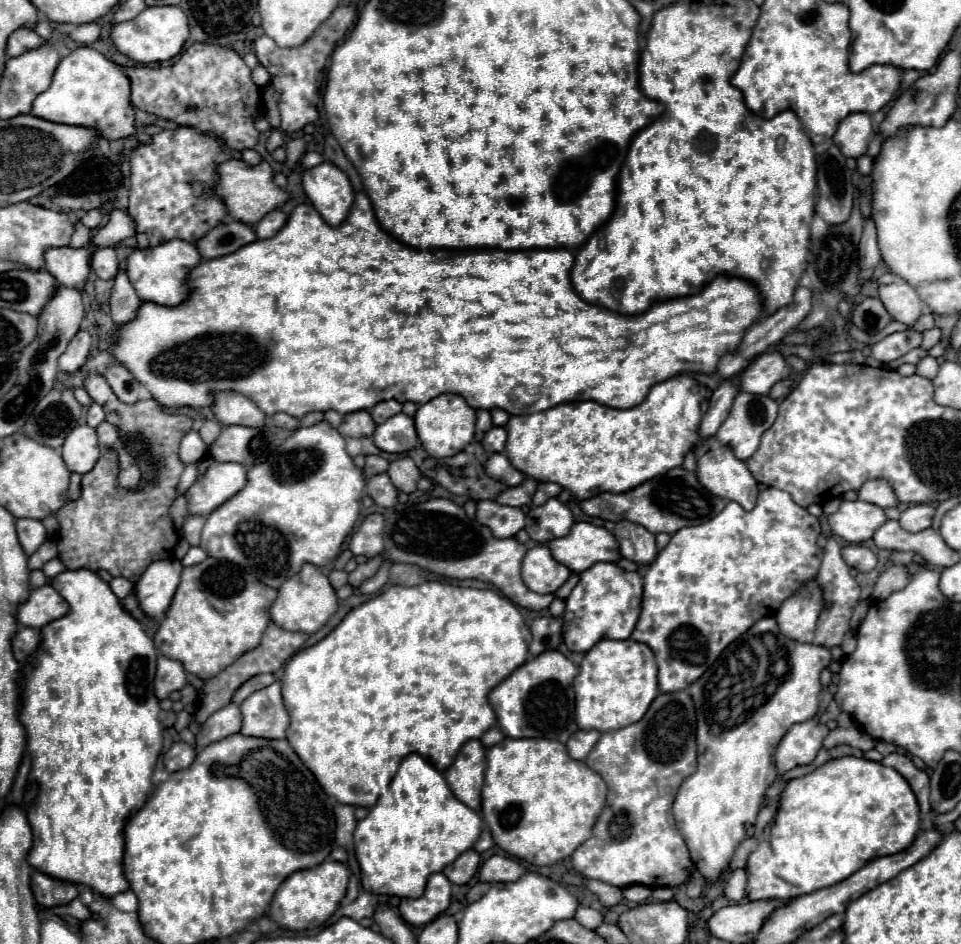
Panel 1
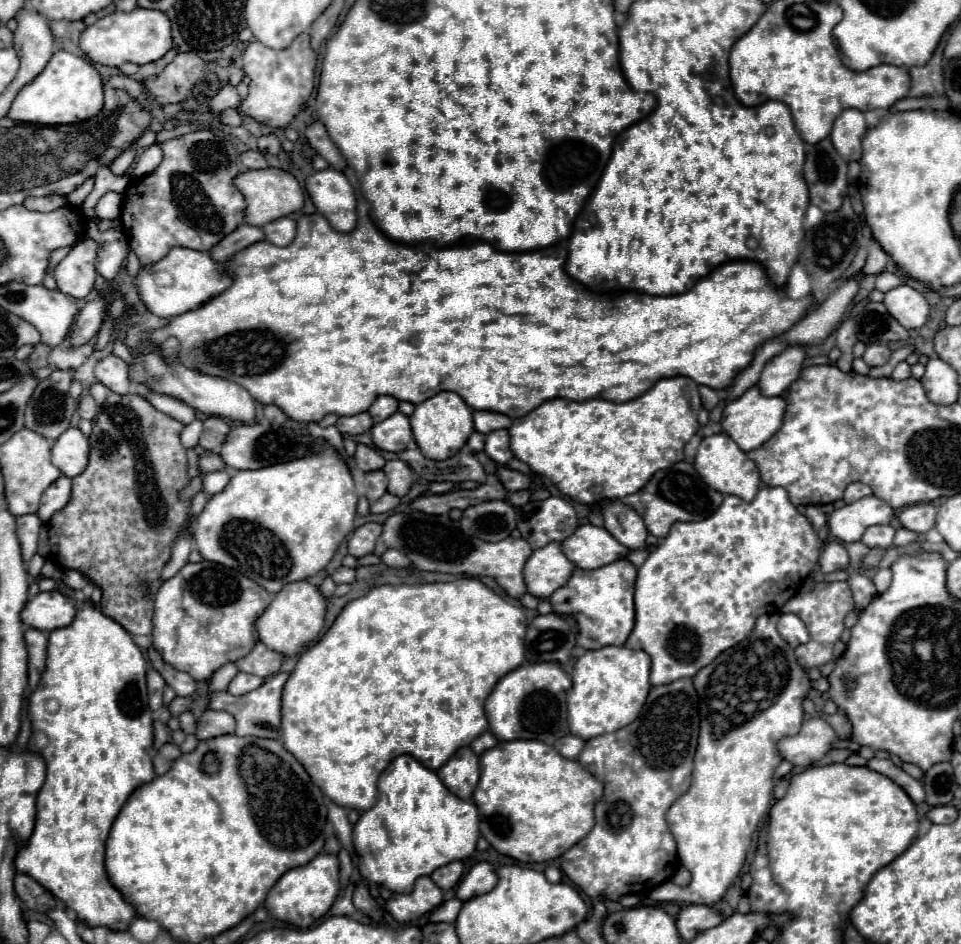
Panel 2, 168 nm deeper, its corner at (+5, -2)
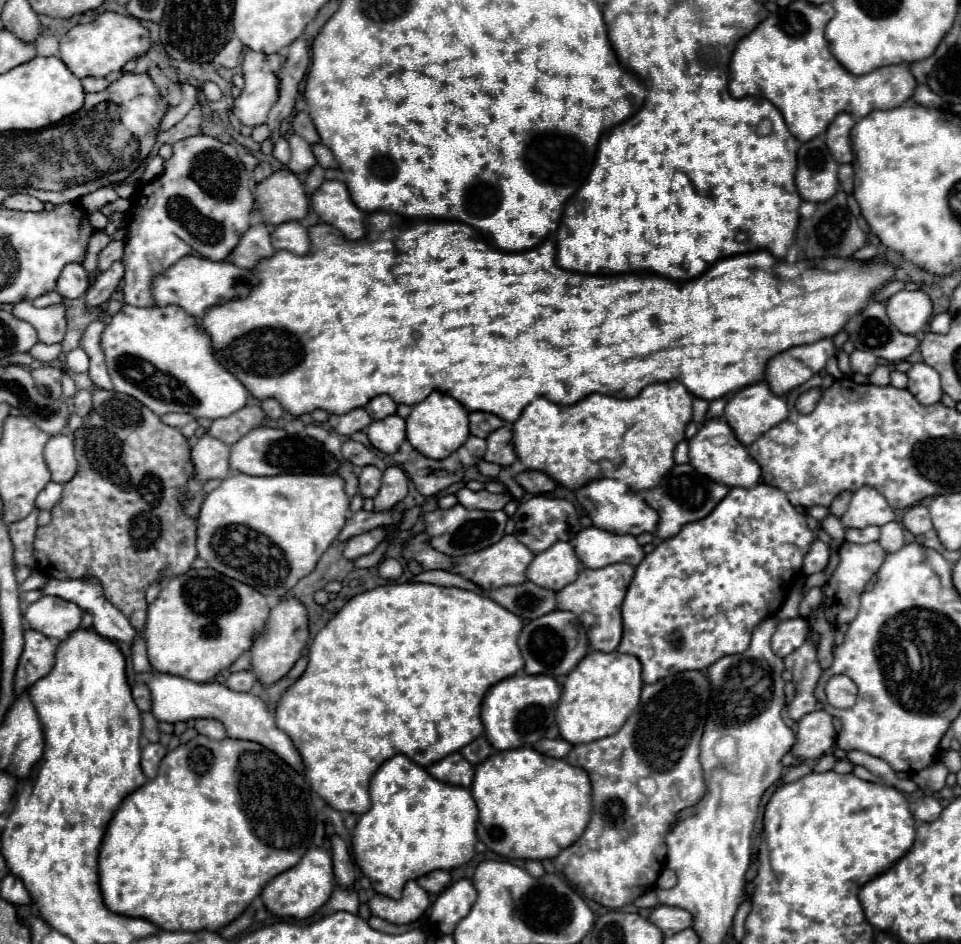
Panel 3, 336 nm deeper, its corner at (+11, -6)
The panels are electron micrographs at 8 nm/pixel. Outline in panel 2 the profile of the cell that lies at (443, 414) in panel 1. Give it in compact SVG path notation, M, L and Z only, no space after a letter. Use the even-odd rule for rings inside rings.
M441 391L439 395L419 403L415 413L411 415L413 437L421 449L421 453L429 459L449 459L455 455L473 433L473 409L463 403L463 399L451 391Z

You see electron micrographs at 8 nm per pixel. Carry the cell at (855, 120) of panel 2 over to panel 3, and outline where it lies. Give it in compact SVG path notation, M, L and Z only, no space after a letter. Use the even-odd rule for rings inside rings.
M841 113L833 119L833 123L827 129L827 147L831 155L837 159L837 163L851 163L853 151L849 145L849 131L853 129L855 119L849 113Z

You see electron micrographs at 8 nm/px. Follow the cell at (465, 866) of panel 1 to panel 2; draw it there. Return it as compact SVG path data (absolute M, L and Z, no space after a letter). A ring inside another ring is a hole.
M453 861L453 863L449 863L449 865L443 865L443 867L435 869L433 875L431 875L431 879L433 879L443 891L447 891L447 889L453 889L453 887L457 885L457 881L461 879L461 873L463 873L463 863L461 863L461 861Z

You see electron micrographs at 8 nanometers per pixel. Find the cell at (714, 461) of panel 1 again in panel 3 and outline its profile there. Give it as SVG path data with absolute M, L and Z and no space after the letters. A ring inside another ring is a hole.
M711 419L711 421L707 421L697 431L697 435L689 441L689 465L697 473L709 477L715 483L727 485L727 487L753 489L759 483L759 475L761 475L761 469L757 467L757 461L749 455L747 447L743 447L735 439L731 427L723 419Z

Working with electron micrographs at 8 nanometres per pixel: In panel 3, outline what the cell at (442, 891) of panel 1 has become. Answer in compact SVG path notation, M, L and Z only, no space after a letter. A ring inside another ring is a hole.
M409 881L403 889L403 897L401 899L391 899L391 897L385 897L385 895L375 895L371 901L369 901L369 907L371 907L371 913L389 921L389 923L409 923L409 921L415 921L419 917L423 917L429 907L431 907L431 901L429 901L429 893L417 885L417 881Z

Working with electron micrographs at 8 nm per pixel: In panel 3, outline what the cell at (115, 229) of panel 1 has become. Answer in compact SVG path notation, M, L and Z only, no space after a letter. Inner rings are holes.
M69 263L63 267L55 291L65 299L79 299L85 295L87 287L89 287L89 277L85 267L81 263Z

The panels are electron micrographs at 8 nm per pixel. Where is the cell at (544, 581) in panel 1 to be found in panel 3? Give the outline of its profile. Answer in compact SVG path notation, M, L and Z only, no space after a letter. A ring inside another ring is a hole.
M555 543L543 553L537 553L533 561L527 567L527 581L559 591L561 587L573 583L577 579L577 573L581 569L581 563L575 555L575 549L571 543Z

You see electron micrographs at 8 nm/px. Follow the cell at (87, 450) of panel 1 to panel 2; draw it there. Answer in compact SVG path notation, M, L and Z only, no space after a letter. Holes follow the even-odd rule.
M71 427L59 439L55 439L55 445L51 449L51 463L59 467L59 471L67 477L77 477L87 467L89 457L89 441L87 437Z

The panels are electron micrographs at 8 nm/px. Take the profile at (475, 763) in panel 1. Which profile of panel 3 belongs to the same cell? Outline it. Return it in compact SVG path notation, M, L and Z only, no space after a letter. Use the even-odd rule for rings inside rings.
M451 753L445 759L433 763L427 769L435 779L455 785L455 787L465 787L469 789L473 783L473 765L461 755L461 753Z

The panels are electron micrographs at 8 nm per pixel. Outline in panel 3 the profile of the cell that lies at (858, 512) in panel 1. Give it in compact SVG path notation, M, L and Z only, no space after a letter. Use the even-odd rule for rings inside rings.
M861 487L855 491L847 513L841 517L845 529L863 529L869 525L885 525L895 519L893 509L887 505L885 497L871 487Z

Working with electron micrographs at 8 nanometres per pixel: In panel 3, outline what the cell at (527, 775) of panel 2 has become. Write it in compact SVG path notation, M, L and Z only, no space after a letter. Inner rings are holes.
M519 747L513 751L497 751L475 767L471 795L479 809L477 837L491 851L505 859L553 859L565 847L573 845L585 831L591 815L591 781L581 767L569 765L565 759L547 757L535 749Z

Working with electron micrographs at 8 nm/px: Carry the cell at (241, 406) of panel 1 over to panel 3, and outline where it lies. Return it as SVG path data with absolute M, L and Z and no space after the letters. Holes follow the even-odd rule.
M123 305L105 327L101 347L105 351L115 391L135 397L157 415L179 411L197 419L219 419L245 407L249 391L217 363L211 341L199 329L197 319L177 305Z

